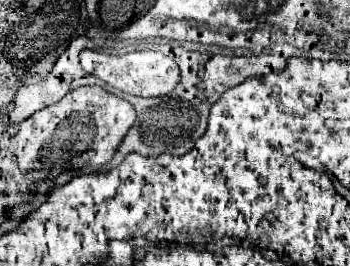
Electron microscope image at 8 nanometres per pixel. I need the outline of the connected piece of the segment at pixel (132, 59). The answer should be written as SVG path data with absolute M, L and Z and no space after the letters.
M84 49L80 53L80 63L84 67L84 71L96 75L98 79L110 83L112 87L124 91L124 93L132 93L132 95L140 95L140 97L156 97L156 95L166 95L174 89L174 85L178 83L178 67L176 63L162 55L160 51L132 51L126 55L104 55L92 49Z

